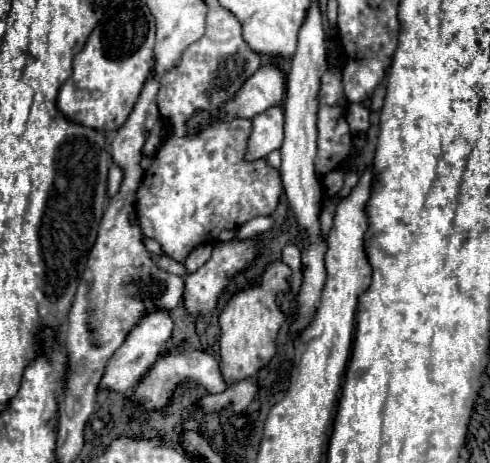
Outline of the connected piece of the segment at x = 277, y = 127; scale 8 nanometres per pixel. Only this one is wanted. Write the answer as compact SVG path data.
M270 107L268 111L252 119L252 133L248 137L246 161L256 161L266 157L270 151L282 147L284 139L284 111L282 107Z

